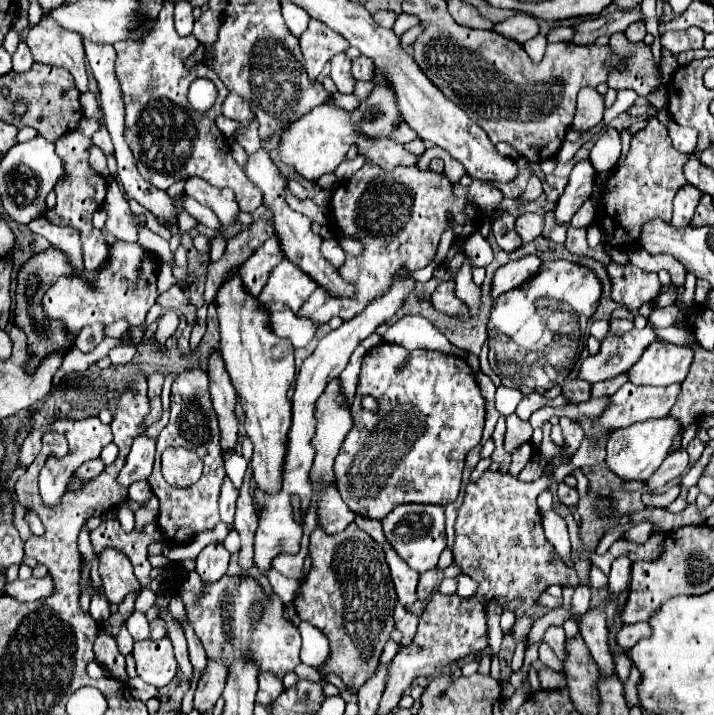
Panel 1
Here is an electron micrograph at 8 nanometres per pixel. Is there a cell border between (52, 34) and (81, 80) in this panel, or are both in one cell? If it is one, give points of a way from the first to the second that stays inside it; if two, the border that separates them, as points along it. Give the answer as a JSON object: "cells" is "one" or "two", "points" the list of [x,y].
{"cells":"one","points":[[62,47],[74,55]]}

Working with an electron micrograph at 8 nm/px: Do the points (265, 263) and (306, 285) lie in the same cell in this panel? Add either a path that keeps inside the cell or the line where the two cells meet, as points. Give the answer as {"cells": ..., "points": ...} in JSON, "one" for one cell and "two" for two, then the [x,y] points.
{"cells":"two","points":[[258,297],[264,286],[268,283],[274,268],[277,268],[278,264],[281,264],[285,259]]}

